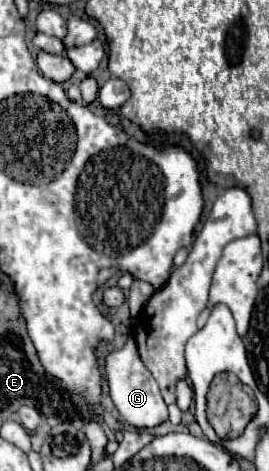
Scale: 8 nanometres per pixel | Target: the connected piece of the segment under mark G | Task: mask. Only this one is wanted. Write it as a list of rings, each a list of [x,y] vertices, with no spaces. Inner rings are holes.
[[[128,339],[128,343],[120,351],[112,351],[106,359],[106,381],[110,385],[110,397],[118,409],[118,413],[134,427],[156,427],[168,419],[166,403],[160,395],[158,383],[152,373],[146,369],[142,359],[138,357],[136,341]]]

